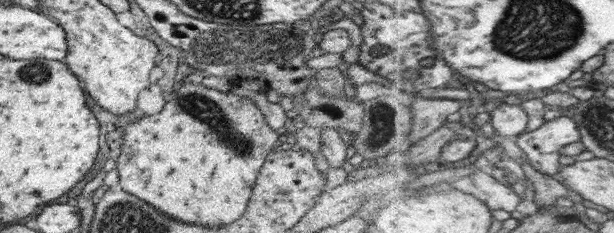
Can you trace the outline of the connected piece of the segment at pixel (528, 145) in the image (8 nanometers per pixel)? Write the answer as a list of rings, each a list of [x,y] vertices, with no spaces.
[[[560,116],[545,122],[537,130],[523,132],[514,139],[533,169],[554,175],[560,166],[558,160],[561,148],[579,142],[581,138],[577,121],[572,117]]]

